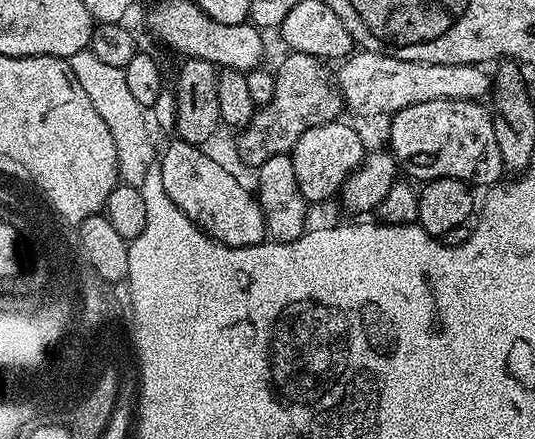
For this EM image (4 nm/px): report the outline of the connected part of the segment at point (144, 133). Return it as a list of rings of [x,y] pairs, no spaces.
[[[89,48],[72,54],[69,63],[74,77],[81,82],[82,89],[98,110],[98,115],[105,121],[114,140],[115,152],[118,153],[119,180],[131,187],[140,187],[150,168],[158,159],[158,149],[152,139],[146,115],[147,110],[131,94],[127,86],[123,68],[109,65],[99,60]]]

